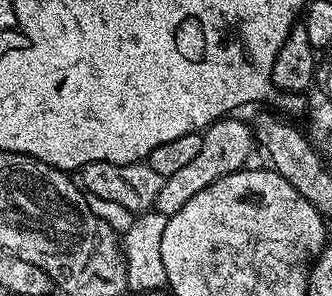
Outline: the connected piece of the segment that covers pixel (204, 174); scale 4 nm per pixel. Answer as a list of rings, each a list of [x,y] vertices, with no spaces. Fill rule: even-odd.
[[[225,117],[204,128],[202,150],[180,172],[165,178],[162,193],[158,193],[155,206],[155,210],[159,211],[161,215],[169,216],[178,213],[178,209],[182,209],[182,205],[186,205],[186,201],[190,201],[190,197],[202,193],[202,189],[214,185],[214,181],[241,170],[247,164],[244,162],[252,155],[254,131],[249,124],[247,127],[242,120],[236,118],[240,117]]]

